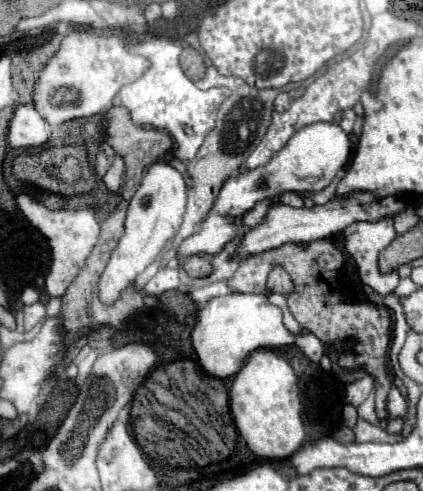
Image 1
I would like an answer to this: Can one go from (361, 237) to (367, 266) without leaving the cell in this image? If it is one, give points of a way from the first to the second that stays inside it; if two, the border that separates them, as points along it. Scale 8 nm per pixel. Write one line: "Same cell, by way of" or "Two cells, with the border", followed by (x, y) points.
Same cell, by way of (373, 253)

